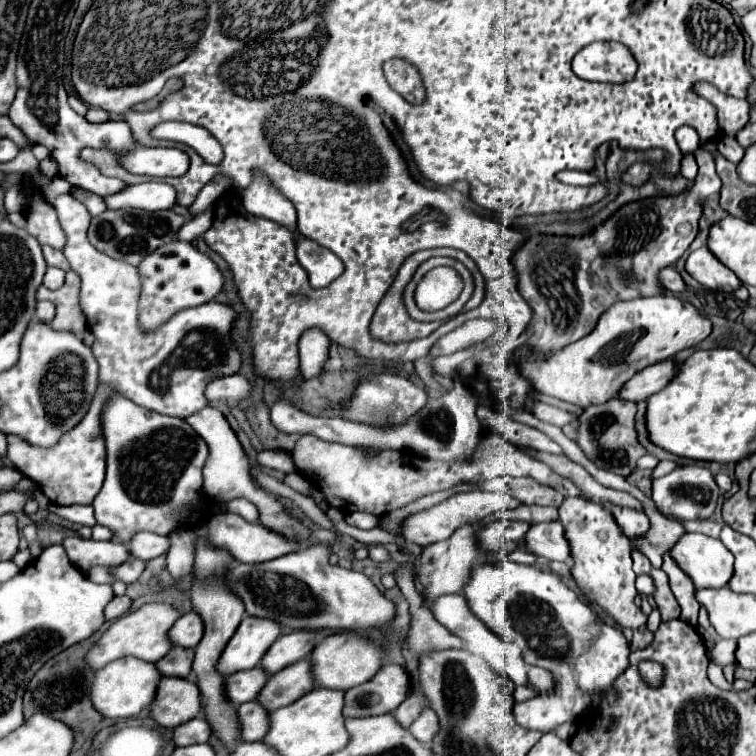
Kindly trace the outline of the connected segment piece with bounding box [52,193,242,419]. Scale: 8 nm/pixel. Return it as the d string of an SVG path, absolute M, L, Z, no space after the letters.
M70 193L58 195L52 205L66 233L64 255L82 279L80 307L88 321L88 329L96 337L92 353L98 363L98 383L162 415L186 419L204 409L208 405L204 395L206 385L214 381L214 377L236 375L242 369L242 353L232 337L238 313L226 303L210 301L174 315L158 333L142 333L138 329L138 269L92 247L86 237L92 215L76 197Z

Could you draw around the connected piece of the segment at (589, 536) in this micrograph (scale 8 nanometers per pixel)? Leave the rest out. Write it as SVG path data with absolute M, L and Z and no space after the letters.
M580 497L564 499L558 511L560 523L564 525L564 537L570 545L570 557L574 561L570 573L584 597L590 603L598 605L618 627L638 629L640 625L644 625L646 617L640 607L634 605L634 597L638 595L638 591L634 587L636 575L632 571L630 539L618 527L610 511Z

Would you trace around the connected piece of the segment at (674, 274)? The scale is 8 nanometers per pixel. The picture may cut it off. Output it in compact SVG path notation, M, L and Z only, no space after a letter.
M672 267L662 269L662 271L658 273L658 281L662 283L662 289L664 289L664 291L670 291L670 293L680 293L680 291L684 289L682 277L680 277L678 271L672 269Z

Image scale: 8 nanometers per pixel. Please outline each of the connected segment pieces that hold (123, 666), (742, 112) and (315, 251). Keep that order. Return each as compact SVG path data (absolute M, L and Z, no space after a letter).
M122 657L118 661L108 663L100 671L96 671L90 687L90 701L102 717L128 719L138 715L146 705L152 703L158 681L160 681L160 673L154 663L138 661L136 657Z
M698 85L696 89L718 111L718 127L725 136L735 136L750 119L750 104L746 99L734 99L730 95L712 89L712 85Z
M308 237L296 239L296 257L308 271L312 287L326 287L344 271L344 263L326 247Z

